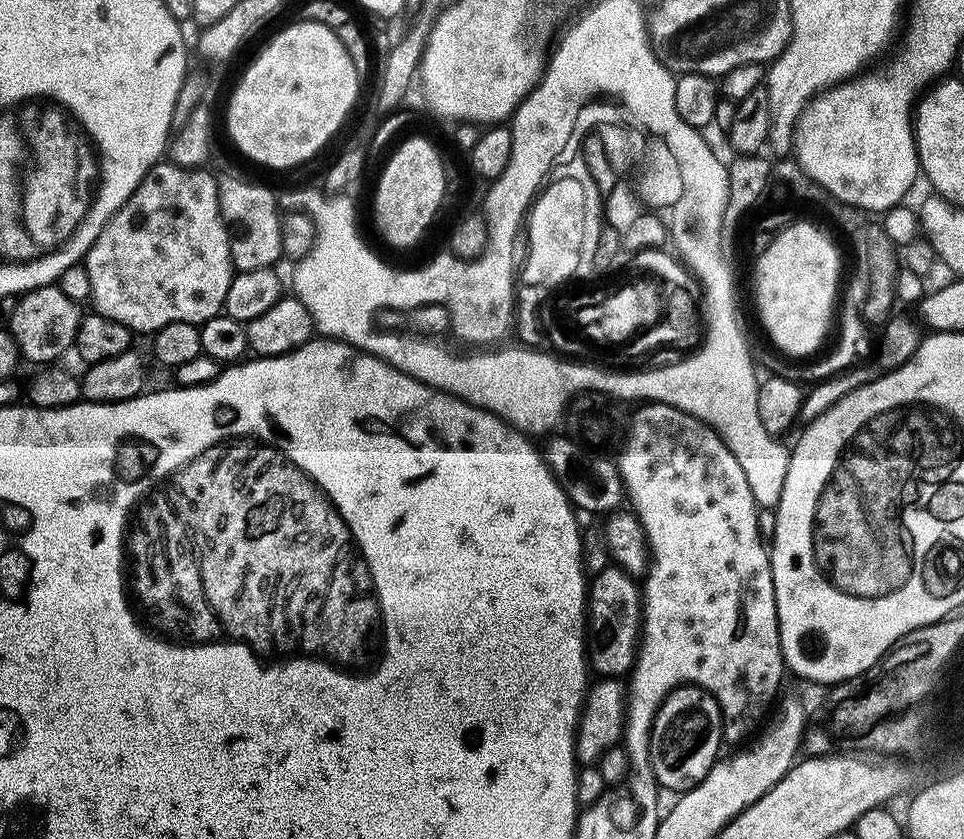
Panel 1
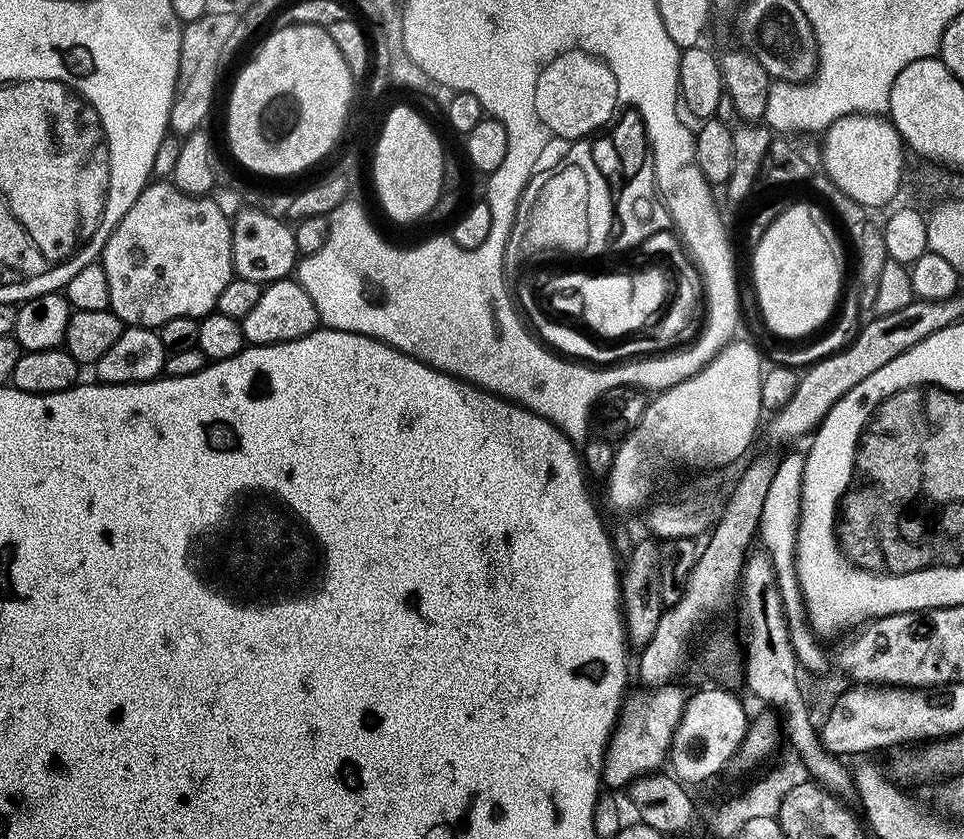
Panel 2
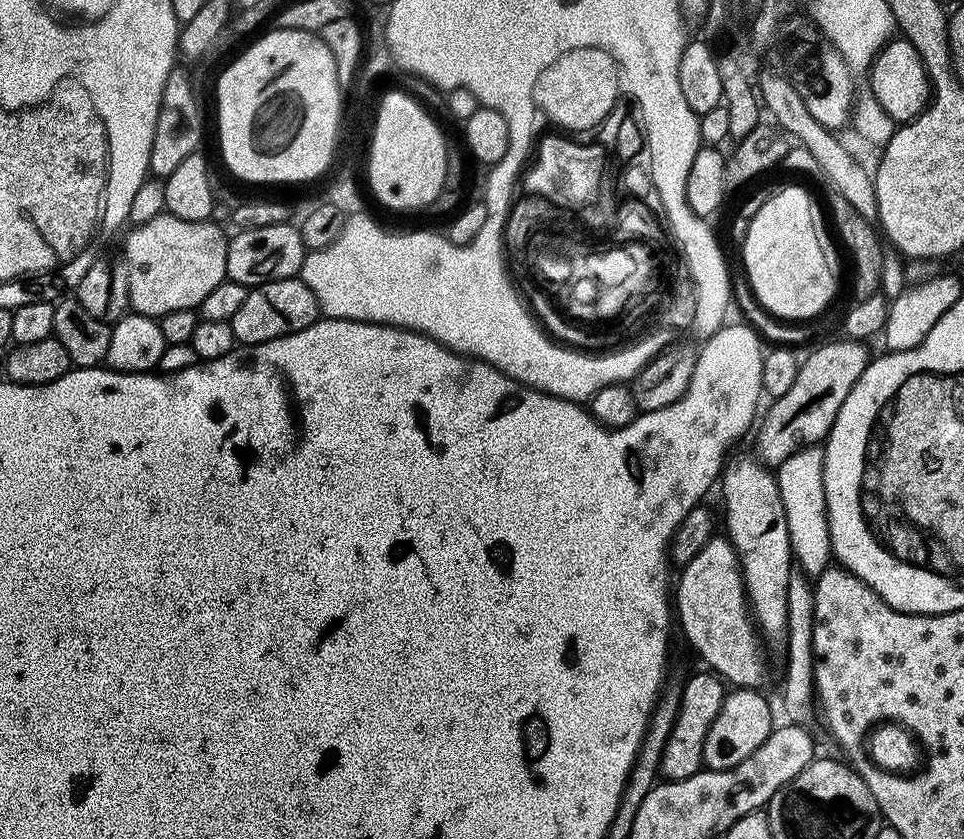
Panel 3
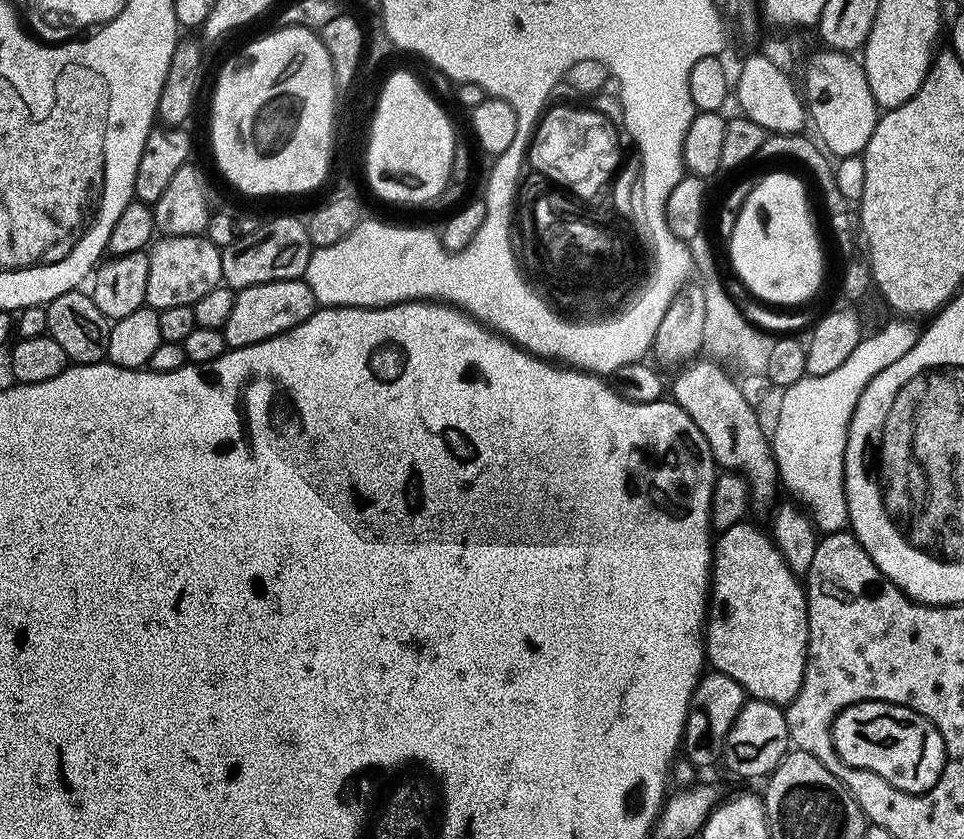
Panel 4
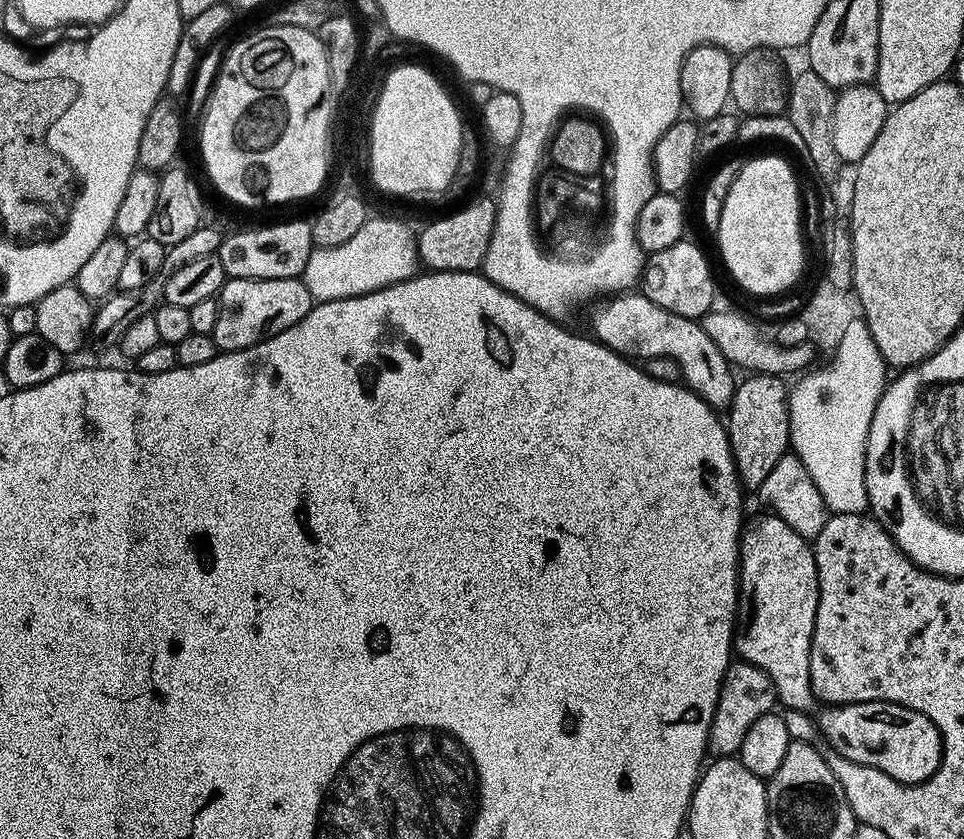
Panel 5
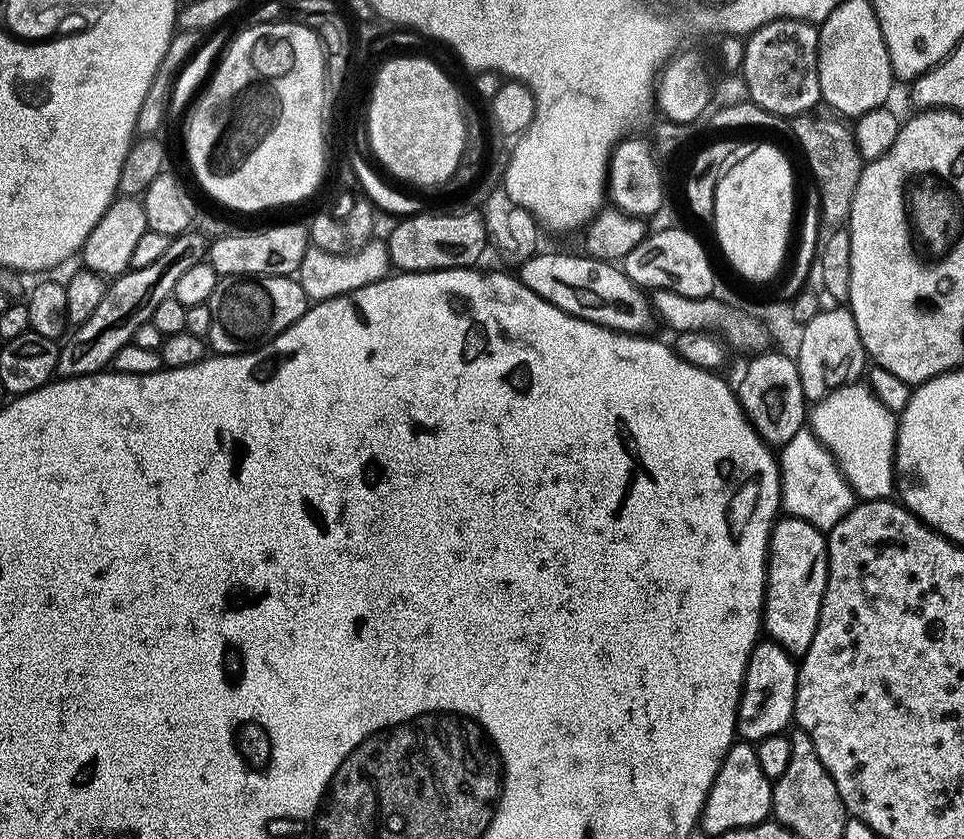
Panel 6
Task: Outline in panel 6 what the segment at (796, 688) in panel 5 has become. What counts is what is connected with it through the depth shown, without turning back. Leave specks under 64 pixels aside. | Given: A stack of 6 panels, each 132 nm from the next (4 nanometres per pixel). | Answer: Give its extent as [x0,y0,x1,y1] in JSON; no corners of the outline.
[762,514,828,658]

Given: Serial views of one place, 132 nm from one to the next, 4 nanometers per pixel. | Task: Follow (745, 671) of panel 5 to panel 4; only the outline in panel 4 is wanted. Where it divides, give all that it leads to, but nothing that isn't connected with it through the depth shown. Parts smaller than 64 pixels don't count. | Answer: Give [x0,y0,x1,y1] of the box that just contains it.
[682,670,746,770]

